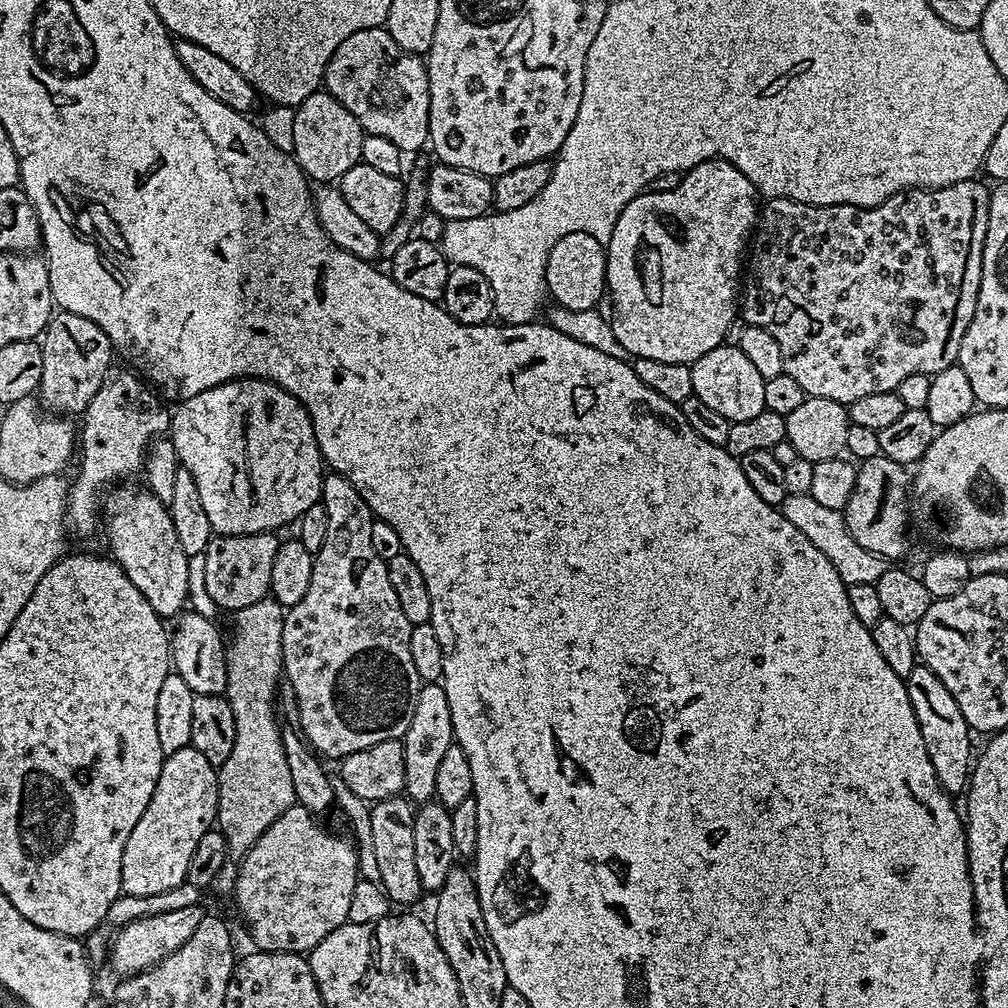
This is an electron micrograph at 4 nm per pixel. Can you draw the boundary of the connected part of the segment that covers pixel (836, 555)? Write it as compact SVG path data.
M809 494L788 495L778 507L786 522L802 530L802 534L806 534L806 538L810 538L810 542L814 542L814 546L818 546L826 558L830 558L830 566L838 570L838 578L842 578L845 586L858 586L862 582L876 585L878 578L882 578L884 571L890 567L889 561L883 556L874 554L874 550L866 550L866 546L861 546L854 539L854 534L850 534L844 521L843 511L822 506Z

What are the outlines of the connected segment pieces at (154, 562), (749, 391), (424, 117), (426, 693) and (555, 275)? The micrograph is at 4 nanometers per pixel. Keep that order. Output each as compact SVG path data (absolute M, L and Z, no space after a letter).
M128 486L113 487L102 500L102 532L108 535L107 551L128 575L130 582L142 590L146 602L154 606L158 615L175 618L185 611L189 603L188 555L179 546L169 505L158 502L158 498L154 498L154 494L143 487L124 487Z
M731 342L719 344L710 354L702 354L691 364L692 377L694 378L694 390L692 394L702 398L706 406L712 407L722 418L738 422L746 422L746 418L755 418L757 414L766 411L766 386L762 374L750 363L750 358L742 354L742 350Z
M387 27L367 28L350 34L350 38L334 50L324 71L323 87L358 118L367 135L390 138L390 142L405 154L416 152L429 143L428 69L421 57L402 50L402 46L390 38Z
M421 683L418 702L414 702L414 718L410 718L410 726L403 736L404 753L406 754L406 782L404 792L413 805L429 803L435 797L435 779L441 759L454 745L452 735L452 719L450 718L450 702L446 698L443 683Z
M589 232L566 234L562 242L550 250L550 258L546 262L544 283L549 297L556 299L555 303L562 308L578 310L593 310L600 299L606 296L606 281L608 279L608 257L605 245L599 244Z

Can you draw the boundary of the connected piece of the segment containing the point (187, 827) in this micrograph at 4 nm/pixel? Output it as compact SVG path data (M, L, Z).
M191 746L165 756L158 774L158 786L150 798L150 806L138 818L138 826L130 830L122 850L120 886L125 896L153 896L162 890L174 890L188 878L190 857L202 834L216 824L220 797L220 777L217 765L206 762Z

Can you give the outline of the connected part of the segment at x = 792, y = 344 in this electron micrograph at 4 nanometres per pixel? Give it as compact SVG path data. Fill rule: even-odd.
M976 178L963 180L945 188L907 188L904 192L896 192L886 198L886 202L873 208L845 204L818 206L786 198L771 198L765 203L768 204L765 208L763 205L759 209L758 223L750 241L750 263L746 268L746 283L742 288L742 316L745 316L743 319L747 323L762 326L770 330L770 334L774 334L774 339L782 349L785 374L794 378L794 382L802 386L804 393L818 398L830 398L847 406L858 398L866 398L866 394L894 392L902 378L910 378L910 374L926 374L933 377L937 372L956 363L962 334L966 334L966 326L970 326L970 318L974 318L982 274L982 250L988 225L990 192L978 181Z

